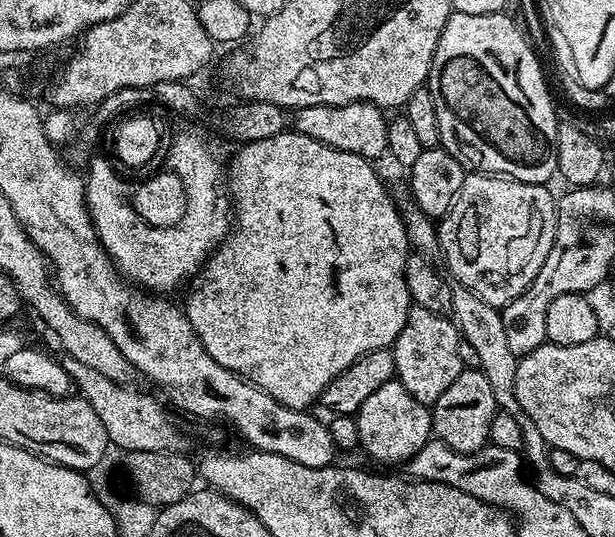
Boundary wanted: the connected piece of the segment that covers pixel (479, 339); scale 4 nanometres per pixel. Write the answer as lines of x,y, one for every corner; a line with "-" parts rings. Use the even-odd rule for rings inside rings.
458,282
452,283
451,289
451,314
454,321
461,332
462,339
471,343
473,348
479,354
481,370
490,384
490,389
494,392
494,399
497,408
510,413
510,417
517,422
522,432
523,445
521,454
528,452
528,439
536,439
536,435
540,434
538,425
526,416
526,411
517,403
516,397
516,379
517,365
519,358
510,349
508,340
506,340
506,329
503,314
499,308
487,305
472,290
466,289

